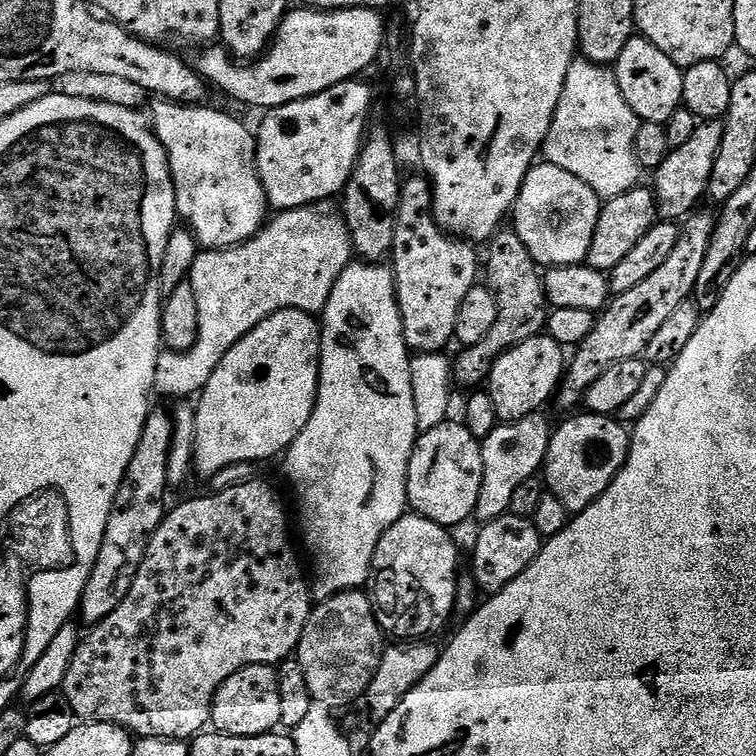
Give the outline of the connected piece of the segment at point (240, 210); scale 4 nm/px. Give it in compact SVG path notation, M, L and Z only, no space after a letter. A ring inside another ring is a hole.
M163 98L151 102L152 131L166 150L172 181L176 187L176 215L193 233L199 247L204 250L223 250L252 239L264 227L270 212L256 169L256 137L253 129L250 130L242 121L235 120L230 113L219 112L216 108L208 108L209 106L176 104Z

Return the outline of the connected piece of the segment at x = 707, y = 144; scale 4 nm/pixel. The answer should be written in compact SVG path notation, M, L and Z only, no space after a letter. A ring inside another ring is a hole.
M723 119L706 120L697 123L694 134L683 146L671 149L666 162L654 169L656 184L656 211L659 219L664 222L680 222L697 211L696 204L705 199L710 174L714 170L714 158L718 154L718 146L724 133Z

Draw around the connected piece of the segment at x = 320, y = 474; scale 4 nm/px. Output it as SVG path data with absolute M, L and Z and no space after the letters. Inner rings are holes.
M353 262L338 274L334 282L334 290L330 290L330 298L326 302L320 320L320 389L316 391L316 408L310 414L310 422L298 434L298 438L283 453L284 476L292 483L292 492L296 495L296 504L300 507L300 532L304 535L304 544L312 555L310 564L310 587L317 601L330 598L339 592L355 592L369 583L372 575L374 554L378 550L378 542L409 511L408 506L408 467L416 438L421 433L418 426L418 410L414 410L414 386L412 385L412 356L408 343L404 340L402 314L396 301L396 277L391 267L384 262Z

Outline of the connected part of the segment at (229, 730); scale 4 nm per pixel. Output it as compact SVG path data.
M259 664L258 666L246 666L238 670L238 674L230 674L226 682L216 691L216 697L212 700L211 727L215 731L227 736L261 736L267 732L275 732L281 727L282 698L278 694L277 669L271 664Z

